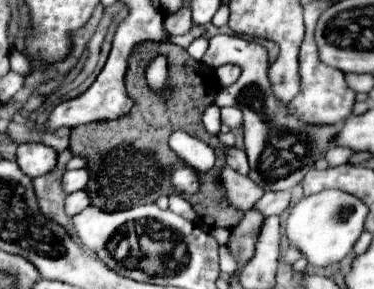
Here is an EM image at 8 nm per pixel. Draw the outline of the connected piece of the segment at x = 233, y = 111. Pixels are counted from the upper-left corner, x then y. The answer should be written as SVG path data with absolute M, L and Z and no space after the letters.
M223 107L221 109L221 121L229 129L237 129L243 125L243 113L237 107Z

